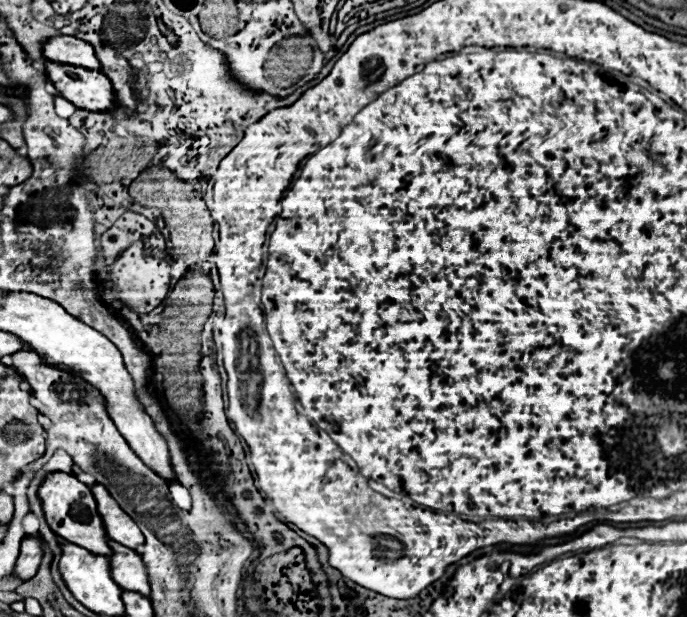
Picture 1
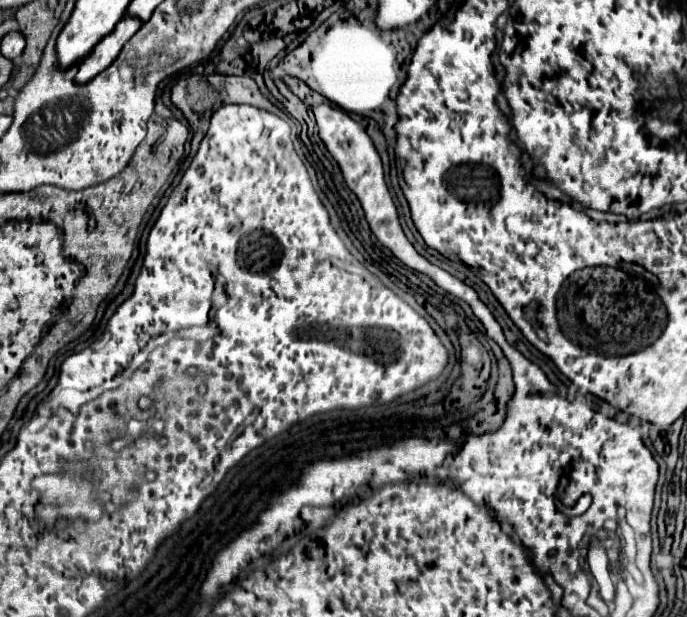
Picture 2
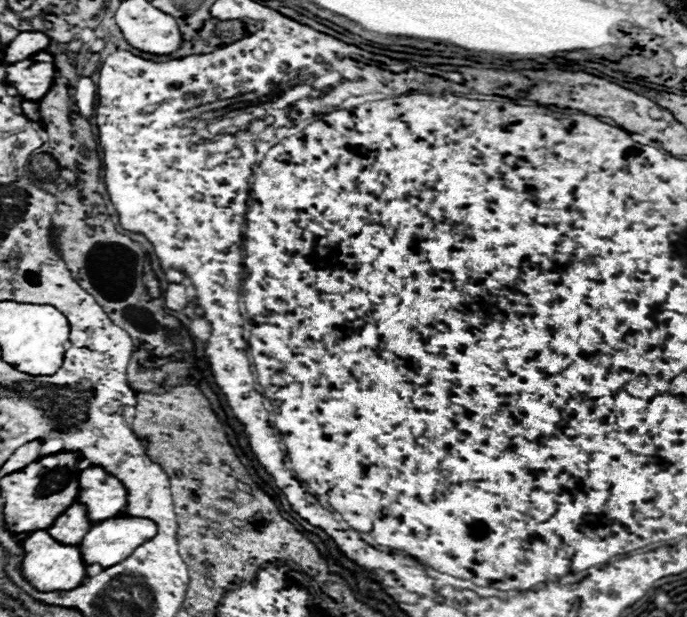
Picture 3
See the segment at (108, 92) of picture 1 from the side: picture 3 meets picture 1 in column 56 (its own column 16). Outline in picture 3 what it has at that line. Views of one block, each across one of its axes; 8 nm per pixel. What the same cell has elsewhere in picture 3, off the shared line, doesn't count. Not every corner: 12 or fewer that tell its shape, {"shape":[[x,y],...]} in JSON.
{"shape":[[38,52],[6,68],[6,82],[24,100],[52,86],[54,58]]}

